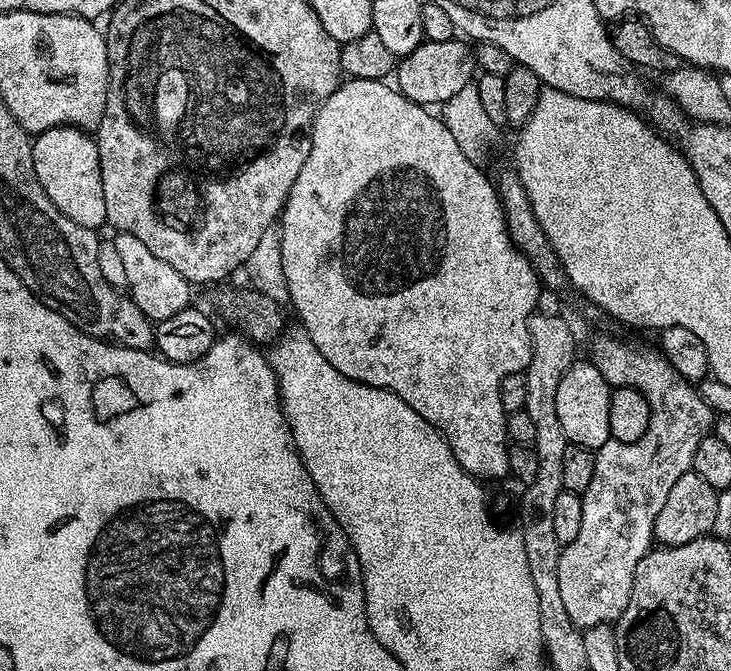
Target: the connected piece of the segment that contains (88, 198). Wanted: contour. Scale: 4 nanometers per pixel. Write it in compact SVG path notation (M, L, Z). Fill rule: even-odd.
M65 126L39 133L32 141L34 174L46 190L46 198L78 226L103 229L106 218L106 198L102 194L102 166L95 139L85 129Z

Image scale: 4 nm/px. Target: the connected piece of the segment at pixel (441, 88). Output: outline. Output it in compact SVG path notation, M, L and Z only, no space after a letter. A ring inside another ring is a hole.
M457 38L450 42L425 40L409 56L403 57L397 63L394 84L401 94L415 104L443 106L460 90L471 85L477 72L476 53L467 39Z

